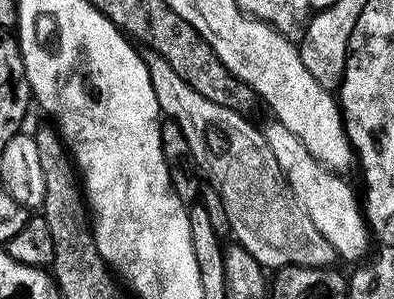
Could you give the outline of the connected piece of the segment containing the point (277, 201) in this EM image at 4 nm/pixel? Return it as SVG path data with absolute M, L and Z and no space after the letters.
M149 54L146 62L160 114L173 119L182 129L199 174L208 178L211 190L222 197L226 217L230 217L231 238L265 269L332 267L338 259L334 245L318 233L314 221L306 217L302 205L292 195L263 130L241 112L202 97L162 57Z

